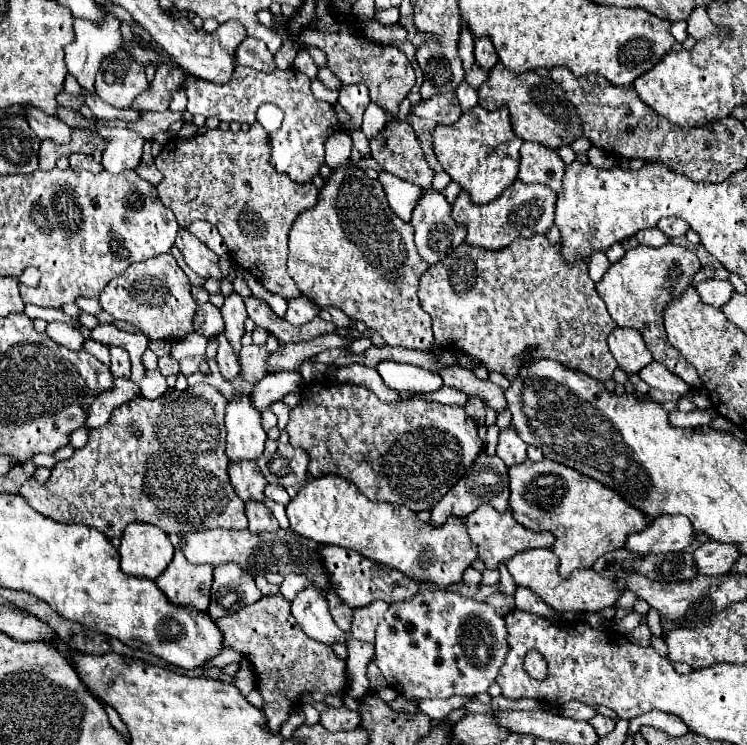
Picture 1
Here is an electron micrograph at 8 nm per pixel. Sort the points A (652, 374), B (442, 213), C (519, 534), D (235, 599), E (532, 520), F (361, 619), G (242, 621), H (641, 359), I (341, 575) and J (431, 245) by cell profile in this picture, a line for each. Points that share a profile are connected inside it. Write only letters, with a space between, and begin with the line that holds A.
A
B J
C
D
E
F
G
H
I

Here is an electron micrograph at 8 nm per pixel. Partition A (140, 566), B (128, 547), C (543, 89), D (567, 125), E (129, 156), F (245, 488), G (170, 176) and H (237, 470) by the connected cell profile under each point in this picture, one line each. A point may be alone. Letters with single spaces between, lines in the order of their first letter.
A B
C D
E
F H
G

